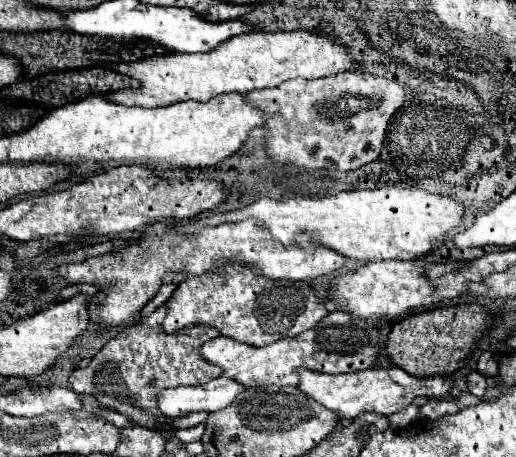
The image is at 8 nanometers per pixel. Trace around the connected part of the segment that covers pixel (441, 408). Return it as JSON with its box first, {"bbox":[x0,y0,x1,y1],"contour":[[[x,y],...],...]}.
{"bbox":[421,399,459,419],"contour":[[[429,399],[427,405],[421,407],[421,417],[427,417],[427,419],[439,419],[443,417],[445,413],[457,413],[459,411],[459,405],[451,399]]]}

